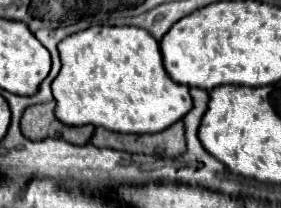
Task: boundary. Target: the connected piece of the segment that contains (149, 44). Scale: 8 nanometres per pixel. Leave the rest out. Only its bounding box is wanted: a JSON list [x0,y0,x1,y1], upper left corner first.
[52,26,192,134]

